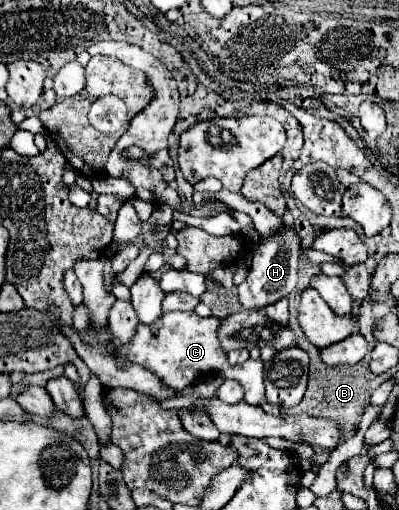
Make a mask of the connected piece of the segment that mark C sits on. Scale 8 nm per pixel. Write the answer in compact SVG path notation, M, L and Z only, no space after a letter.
M168 312L154 326L138 326L138 334L134 334L134 342L126 346L126 350L118 350L120 358L128 362L138 362L146 366L154 374L158 374L168 386L174 390L184 390L194 384L200 374L218 374L222 378L232 378L242 384L244 402L250 406L260 406L264 400L264 380L262 380L262 362L250 360L250 366L230 366L226 362L226 354L222 354L216 338L220 320L200 318L196 312Z

